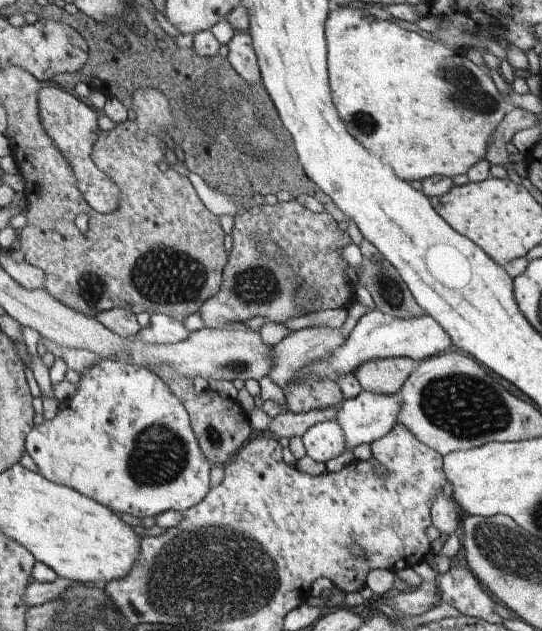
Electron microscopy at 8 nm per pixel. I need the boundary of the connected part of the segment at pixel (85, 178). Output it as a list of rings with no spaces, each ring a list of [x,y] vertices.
[[[52,82],[42,83],[37,101],[41,125],[44,126],[48,136],[53,139],[54,144],[70,164],[80,192],[84,194],[94,210],[102,214],[112,212],[118,206],[120,189],[107,173],[102,172],[92,160],[92,152],[98,140],[97,131],[99,131],[95,109],[85,105],[83,99],[79,101],[77,97],[63,91],[62,87],[55,87],[55,83]]]

